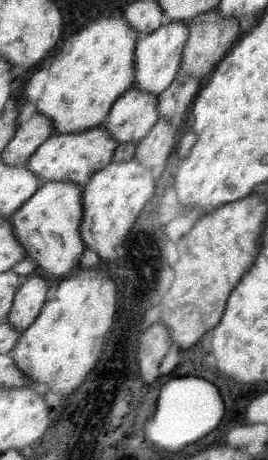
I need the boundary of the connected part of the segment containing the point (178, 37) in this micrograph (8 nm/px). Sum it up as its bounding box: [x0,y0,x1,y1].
[133,21,189,94]

